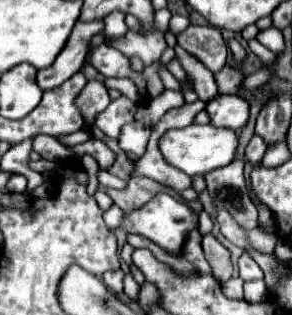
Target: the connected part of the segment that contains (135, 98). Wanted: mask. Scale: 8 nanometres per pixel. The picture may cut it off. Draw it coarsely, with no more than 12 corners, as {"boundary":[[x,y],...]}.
{"boundary":[[105,79],[107,89],[117,89],[133,103],[139,91],[131,79]]}

